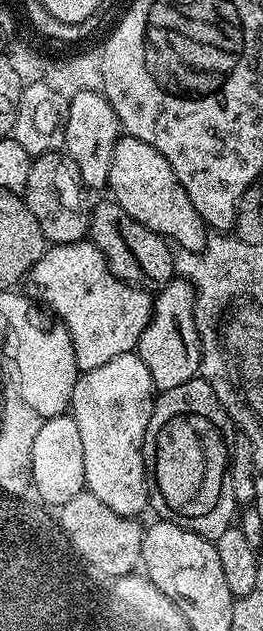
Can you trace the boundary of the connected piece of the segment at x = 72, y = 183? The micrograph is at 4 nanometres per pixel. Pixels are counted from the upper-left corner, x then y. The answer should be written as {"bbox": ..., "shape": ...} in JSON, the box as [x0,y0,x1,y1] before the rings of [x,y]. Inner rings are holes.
{"bbox":[23,151,91,244],"shape":[[[64,151],[36,156],[29,164],[23,198],[27,209],[35,213],[39,229],[50,244],[79,243],[88,236],[91,203],[85,200],[87,188],[79,173],[79,165]]]}

